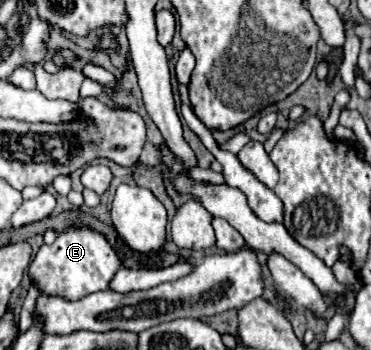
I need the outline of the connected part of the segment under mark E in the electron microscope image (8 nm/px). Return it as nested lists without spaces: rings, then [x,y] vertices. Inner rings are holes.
[[[74,227],[64,233],[58,233],[52,245],[42,245],[28,273],[44,293],[60,295],[74,301],[94,291],[108,289],[108,281],[112,279],[118,267],[122,267],[122,263],[116,251],[108,245],[108,241],[100,233],[84,227]]]

